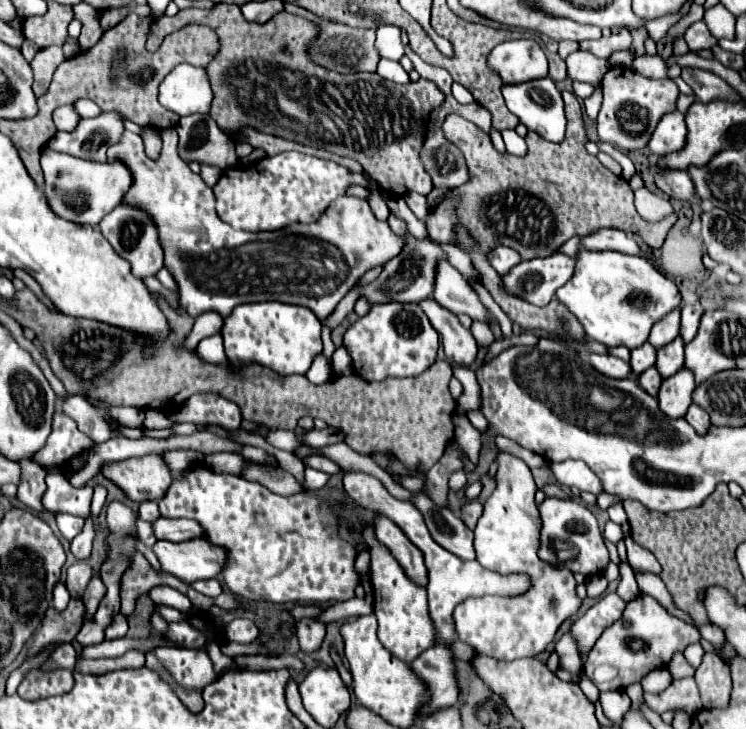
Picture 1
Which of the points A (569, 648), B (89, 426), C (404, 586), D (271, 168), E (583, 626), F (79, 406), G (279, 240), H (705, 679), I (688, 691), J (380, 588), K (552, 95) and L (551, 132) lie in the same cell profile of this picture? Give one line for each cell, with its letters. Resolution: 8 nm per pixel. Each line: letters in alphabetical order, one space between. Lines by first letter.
A
B F
C J
D
E
G
H
I
K L

